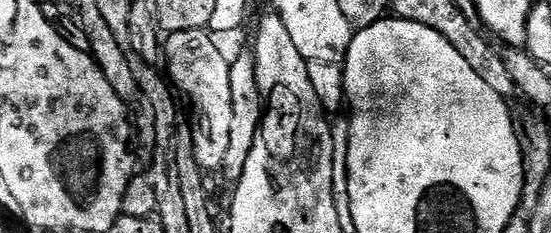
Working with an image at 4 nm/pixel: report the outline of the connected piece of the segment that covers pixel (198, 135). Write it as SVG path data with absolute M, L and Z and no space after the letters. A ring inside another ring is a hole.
M195 29L172 32L165 40L167 72L174 91L187 99L191 107L191 136L189 143L192 154L204 173L222 169L225 150L229 150L229 130L231 129L231 91L229 90L229 70L231 60L223 57L221 49L215 45L216 37L210 31Z

